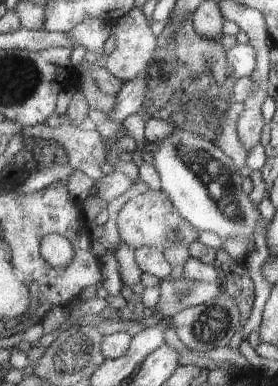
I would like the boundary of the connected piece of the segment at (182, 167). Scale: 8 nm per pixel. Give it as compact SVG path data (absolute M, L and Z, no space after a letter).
M176 128L159 144L159 150L153 153L153 166L160 175L162 190L171 197L181 216L200 231L213 231L221 240L244 237L251 247L253 232L262 216L259 203L250 200L241 188L244 177L237 164L215 143L184 129Z

